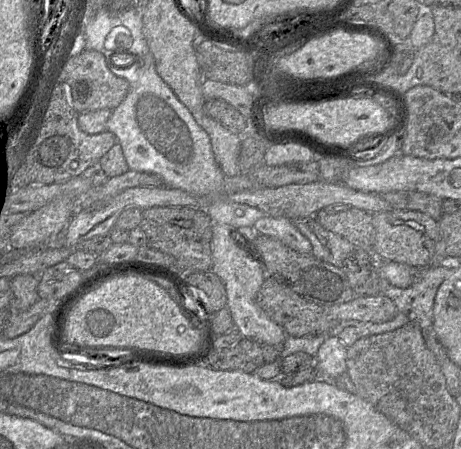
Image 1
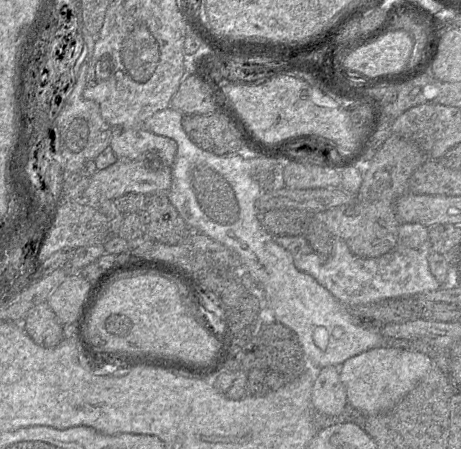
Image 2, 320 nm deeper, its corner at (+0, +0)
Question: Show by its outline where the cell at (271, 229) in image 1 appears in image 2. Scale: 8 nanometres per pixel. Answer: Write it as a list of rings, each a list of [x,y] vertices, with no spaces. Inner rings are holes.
[[[400,223],[396,246],[375,258],[354,254],[341,238],[333,238],[330,256],[321,257],[312,251],[296,256],[296,268],[312,276],[346,306],[368,304],[391,298],[412,298],[423,292],[438,290],[441,285],[432,275],[428,258],[432,252],[429,228],[419,223]]]

